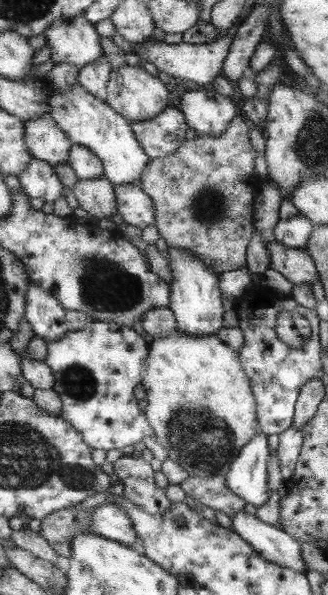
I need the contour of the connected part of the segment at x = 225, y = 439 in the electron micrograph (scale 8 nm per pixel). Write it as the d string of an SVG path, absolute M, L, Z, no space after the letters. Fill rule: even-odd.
M177 330L166 338L153 340L142 385L146 390L148 421L162 446L170 451L170 459L181 464L191 476L226 477L242 449L261 433L251 379L244 372L239 353L217 335L192 337Z

